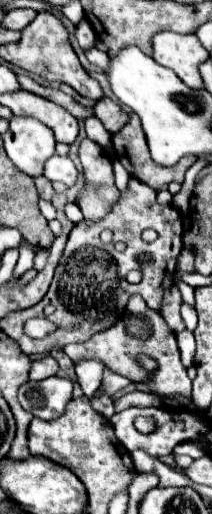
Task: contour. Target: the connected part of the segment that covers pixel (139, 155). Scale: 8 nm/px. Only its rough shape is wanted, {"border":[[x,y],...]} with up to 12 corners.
{"border":[[136,113],[112,145],[124,169],[156,191],[182,183],[196,157],[156,165]]}

